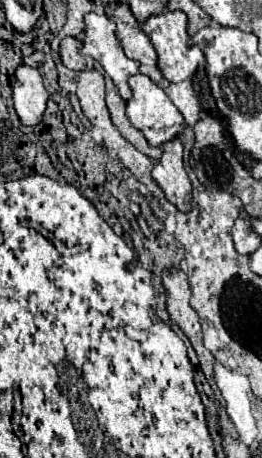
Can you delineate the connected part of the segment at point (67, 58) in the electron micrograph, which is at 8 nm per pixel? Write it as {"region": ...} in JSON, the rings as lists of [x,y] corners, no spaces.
{"region":[[[64,37],[60,41],[60,57],[62,57],[62,63],[72,69],[72,71],[82,71],[82,69],[90,69],[92,67],[92,61],[84,55],[80,55],[80,49],[82,43],[76,39],[76,37]]]}

